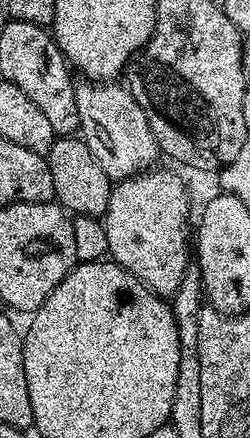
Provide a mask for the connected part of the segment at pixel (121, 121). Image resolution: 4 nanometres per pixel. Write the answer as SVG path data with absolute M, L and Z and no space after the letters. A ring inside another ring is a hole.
M81 80L74 85L75 108L79 108L79 136L91 148L91 156L99 160L99 168L114 183L134 178L158 165L159 151L155 132L147 120L147 112L124 85L112 82Z

